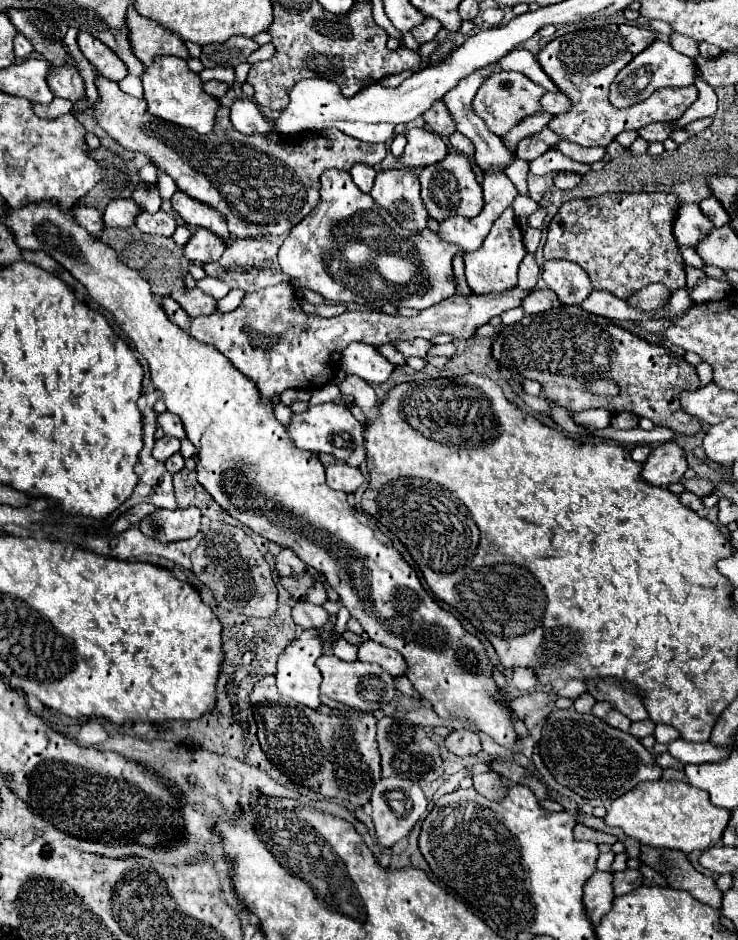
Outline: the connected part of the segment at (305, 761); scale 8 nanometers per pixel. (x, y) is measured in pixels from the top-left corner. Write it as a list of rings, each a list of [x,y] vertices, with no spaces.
[[[272,675],[260,679],[250,693],[260,745],[270,759],[294,785],[308,787],[324,797],[340,797],[354,807],[370,801],[380,775],[380,753],[376,743],[376,719],[360,711],[308,709],[296,701],[282,699]]]

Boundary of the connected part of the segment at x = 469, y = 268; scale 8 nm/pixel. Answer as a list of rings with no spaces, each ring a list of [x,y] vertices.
[[[506,207],[504,213],[494,221],[484,245],[472,253],[464,253],[464,275],[470,289],[478,295],[482,293],[498,293],[504,287],[518,285],[518,265],[524,259],[526,249],[520,239],[520,227],[516,223],[516,215],[512,207]]]

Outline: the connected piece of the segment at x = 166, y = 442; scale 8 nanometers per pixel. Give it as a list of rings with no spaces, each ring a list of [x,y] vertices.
[[[164,435],[162,439],[156,439],[156,445],[154,445],[152,455],[154,455],[158,461],[166,461],[170,455],[174,455],[174,453],[178,453],[178,451],[180,451],[180,439]]]

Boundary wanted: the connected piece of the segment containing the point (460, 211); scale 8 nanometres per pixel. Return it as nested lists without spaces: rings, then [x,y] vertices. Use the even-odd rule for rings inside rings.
[[[450,153],[440,165],[428,165],[420,173],[422,185],[422,201],[428,209],[428,215],[436,221],[444,221],[448,217],[476,217],[484,205],[482,201],[482,187],[472,173],[472,163],[466,155]]]

